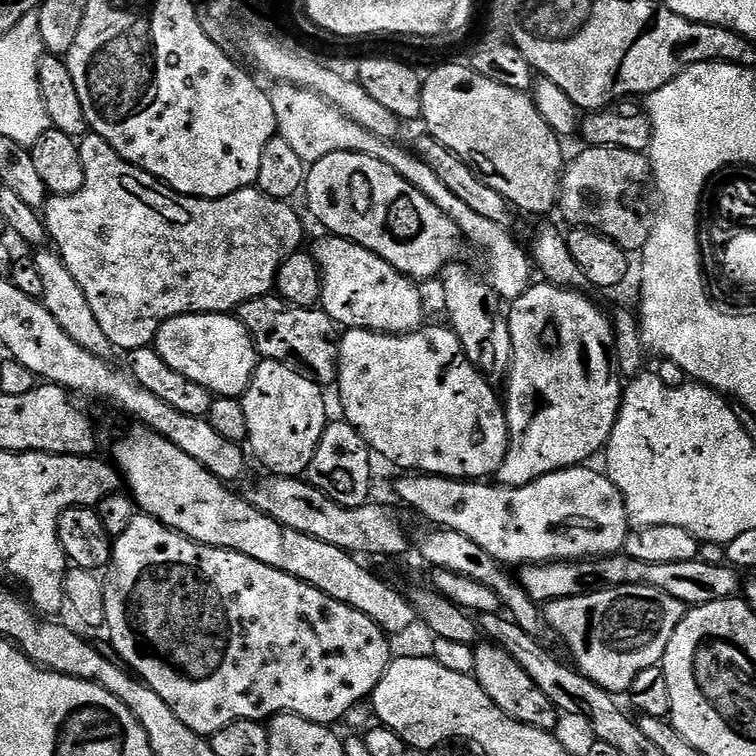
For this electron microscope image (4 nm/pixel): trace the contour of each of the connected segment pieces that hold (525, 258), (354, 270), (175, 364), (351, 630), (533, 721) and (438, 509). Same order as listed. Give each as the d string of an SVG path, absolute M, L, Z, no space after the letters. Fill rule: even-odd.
M277 83L273 88L276 89L271 89L270 95L274 106L276 131L279 136L286 138L286 142L296 151L298 158L304 160L305 165L314 165L322 158L326 158L326 154L335 152L361 152L370 158L378 158L386 162L386 166L390 166L398 175L406 178L410 186L426 194L426 198L430 198L430 202L434 202L434 206L438 206L442 214L450 217L467 243L469 240L474 247L484 251L484 256L488 259L487 275L490 277L492 288L500 295L501 301L511 302L522 298L524 291L530 287L528 271L532 272L534 265L527 251L516 252L514 245L500 244L500 240L508 236L509 229L505 225L490 222L490 218L478 214L471 206L466 206L466 202L460 201L451 190L446 190L446 186L442 186L442 182L430 170L430 166L426 166L426 162L422 162L413 151L408 149L407 152L406 149L399 148L401 146L399 143L378 138L370 134L370 130L362 130L358 122L346 118L346 114L339 112L317 92L311 92L308 88L299 88L297 84Z
M324 234L310 248L320 267L320 303L331 320L341 329L361 328L371 332L414 332L425 323L424 300L417 281L402 275L390 262L378 258L360 244L341 236Z
M190 312L160 325L154 341L156 353L178 374L194 378L216 396L243 397L258 363L258 353L243 322L232 314Z
M137 514L134 522L130 522L130 526L126 526L126 530L122 530L122 534L115 537L112 546L112 562L106 569L104 593L106 594L104 622L113 653L139 679L150 685L154 694L158 694L158 698L165 700L170 710L174 710L174 714L182 718L186 727L205 738L212 737L218 730L230 726L235 720L267 722L273 716L282 715L283 712L292 712L315 724L335 725L335 720L343 721L346 710L350 710L350 706L363 704L371 697L382 674L386 674L388 665L394 659L394 651L392 652L391 646L388 645L389 637L366 614L330 598L313 584L294 578L282 570L274 570L274 566L266 566L246 554L199 544L189 536L166 527L161 520L156 520L152 516Z
M480 642L475 645L475 649L472 675L475 676L478 686L482 686L482 690L486 690L486 694L494 702L494 706L498 706L498 710L502 710L502 714L506 714L518 722L552 732L555 729L558 711L551 704L550 699L542 694L522 666L504 648L495 643Z
M577 466L575 468L567 468L566 470L558 470L554 474L546 474L526 486L518 486L517 488L505 488L499 482L449 480L447 476L425 476L423 474L404 474L401 476L404 477L397 482L396 492L406 503L420 504L421 514L426 519L433 520L431 522L433 525L466 534L471 540L478 542L478 546L482 546L482 550L486 550L486 554L490 554L496 560L499 560L501 565L509 566L508 564L516 564L515 566L523 566L525 564L551 564L554 560L591 560L601 556L614 556L624 552L624 543L630 531L624 499L619 490L614 486L614 482L610 482L603 471L595 472L592 466Z

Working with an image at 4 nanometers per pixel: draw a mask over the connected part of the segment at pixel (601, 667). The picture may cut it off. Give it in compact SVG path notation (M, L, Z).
M635 584L634 586L618 586L607 588L594 594L586 594L578 598L562 598L550 602L542 612L542 620L564 639L570 655L576 659L578 671L611 694L627 693L631 689L634 678L642 674L642 670L657 667L663 661L664 651L674 634L674 630L682 622L686 605L678 602L678 598L670 598L662 594L662 590L654 590L654 586Z

